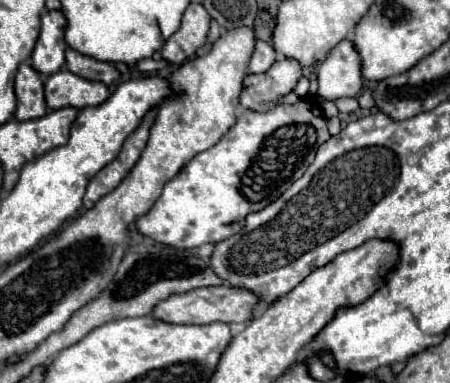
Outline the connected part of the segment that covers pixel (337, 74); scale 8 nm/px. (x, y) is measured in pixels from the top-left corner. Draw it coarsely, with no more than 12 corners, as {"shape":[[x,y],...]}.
{"shape":[[339,42],[317,70],[321,100],[357,98],[361,60]]}

